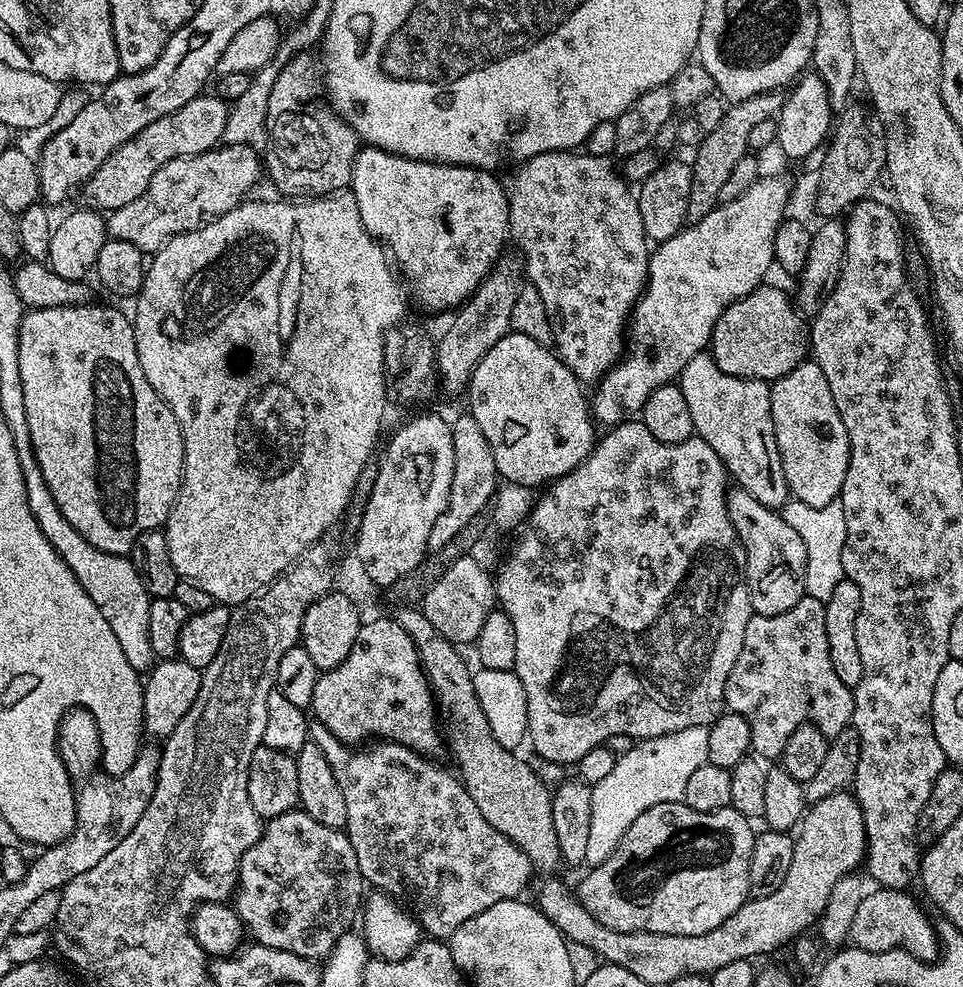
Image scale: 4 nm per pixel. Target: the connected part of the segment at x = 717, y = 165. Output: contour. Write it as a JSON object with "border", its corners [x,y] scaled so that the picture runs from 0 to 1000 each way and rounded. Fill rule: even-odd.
{"border":[[[813,92],[792,93],[783,99],[763,102],[757,106],[751,116],[751,120],[742,128],[741,132],[732,135],[731,142],[721,152],[721,162],[718,161],[717,200],[713,205],[713,217],[711,226],[724,227],[740,214],[748,205],[748,197],[751,185],[758,180],[763,165],[768,164],[778,155],[778,140],[783,128],[787,124],[795,124],[810,117],[816,100]]]}

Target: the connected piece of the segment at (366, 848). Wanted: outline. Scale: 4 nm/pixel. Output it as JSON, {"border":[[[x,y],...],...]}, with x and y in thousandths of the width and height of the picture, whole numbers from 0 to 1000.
{"border":[[[325,728],[321,733],[320,749],[330,756],[330,760],[334,760],[339,772],[343,772],[343,780],[347,780],[347,788],[351,788],[351,796],[355,799],[355,809],[359,809],[359,844],[364,856],[368,857],[369,868],[372,869],[372,878],[378,888],[379,897],[385,898],[391,904],[401,905],[418,917],[445,949],[467,950],[471,946],[471,942],[476,942],[476,938],[488,934],[488,930],[501,926],[501,922],[509,922],[509,918],[517,918],[517,914],[535,912],[545,907],[544,899],[547,898],[548,891],[555,887],[552,874],[546,869],[546,865],[542,865],[542,861],[538,861],[538,857],[534,857],[534,853],[530,853],[530,849],[525,849],[525,845],[513,841],[513,837],[509,837],[509,833],[505,833],[505,829],[501,829],[501,821],[496,821],[496,817],[492,817],[492,809],[488,809],[482,795],[470,783],[468,786],[463,779],[456,778],[449,771],[452,769],[431,762],[429,758],[406,752],[390,752],[382,756],[387,756],[387,758],[362,756],[347,744],[343,744],[343,740],[339,740],[339,736],[334,736],[334,732],[330,728]]]}

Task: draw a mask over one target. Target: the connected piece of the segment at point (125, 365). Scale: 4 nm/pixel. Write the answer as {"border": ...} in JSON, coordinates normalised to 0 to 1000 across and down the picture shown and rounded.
{"border":[[[104,306],[89,309],[60,310],[54,313],[34,312],[26,315],[19,338],[19,379],[23,379],[23,407],[27,411],[27,432],[31,436],[33,458],[37,461],[39,472],[44,476],[44,484],[48,484],[48,492],[60,509],[60,517],[81,541],[93,553],[102,553],[110,561],[133,563],[136,560],[143,541],[163,538],[173,531],[177,517],[183,511],[187,499],[187,489],[191,483],[191,445],[189,436],[181,424],[179,413],[152,387],[152,379],[147,379],[147,367],[143,367],[143,351],[141,334],[136,323],[133,324],[120,312],[111,312]]]}

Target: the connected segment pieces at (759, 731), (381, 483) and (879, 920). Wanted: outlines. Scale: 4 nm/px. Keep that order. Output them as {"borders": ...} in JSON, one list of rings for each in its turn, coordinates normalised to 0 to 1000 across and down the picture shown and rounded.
{"borders":[[[[836,602],[829,614],[820,614],[812,622],[782,622],[775,630],[771,663],[754,687],[752,711],[755,720],[771,723],[779,732],[781,762],[788,769],[805,771],[813,764],[820,744],[834,734],[849,736],[861,748],[868,746],[885,733],[886,704],[862,672],[856,609]]],[[[432,421],[425,430],[420,430],[407,442],[407,447],[403,450],[403,455],[399,458],[399,463],[393,469],[393,477],[390,480],[390,488],[386,493],[386,502],[382,504],[377,512],[378,521],[374,525],[374,540],[370,543],[370,567],[374,570],[374,575],[394,594],[402,594],[413,590],[413,586],[417,586],[422,582],[426,582],[426,578],[430,578],[438,568],[440,568],[442,560],[445,558],[444,542],[447,541],[447,533],[451,533],[451,529],[455,529],[455,521],[459,521],[465,512],[467,505],[467,492],[471,484],[471,444],[469,443],[469,431],[463,425],[457,421]]],[[[911,899],[910,904],[903,906],[903,910],[899,910],[899,914],[895,914],[895,918],[891,918],[891,922],[887,926],[884,955],[895,961],[896,965],[923,965],[929,960],[938,960],[950,973],[971,974],[978,964],[978,955],[976,956],[975,950],[972,949],[972,940],[964,933],[963,926],[951,917],[950,910],[942,908],[943,906],[942,903],[933,900]]]]}

